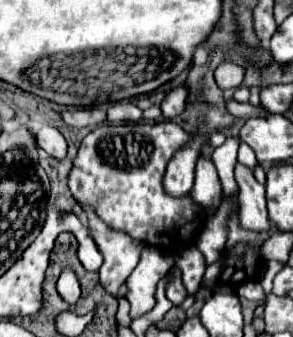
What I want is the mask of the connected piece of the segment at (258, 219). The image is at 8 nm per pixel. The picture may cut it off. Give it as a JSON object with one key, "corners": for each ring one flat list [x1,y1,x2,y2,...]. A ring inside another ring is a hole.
{"corners":[[236,165,236,181,240,187,240,209,238,209,238,225,244,231,252,233,268,233,270,219,266,211,264,185,254,179,252,169,244,165]]}

